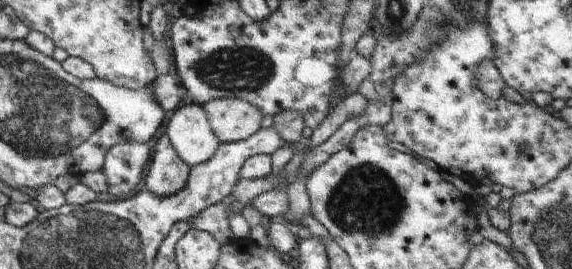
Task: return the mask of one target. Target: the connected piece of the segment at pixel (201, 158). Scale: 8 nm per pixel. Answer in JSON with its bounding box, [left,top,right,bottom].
[166,100,222,168]

